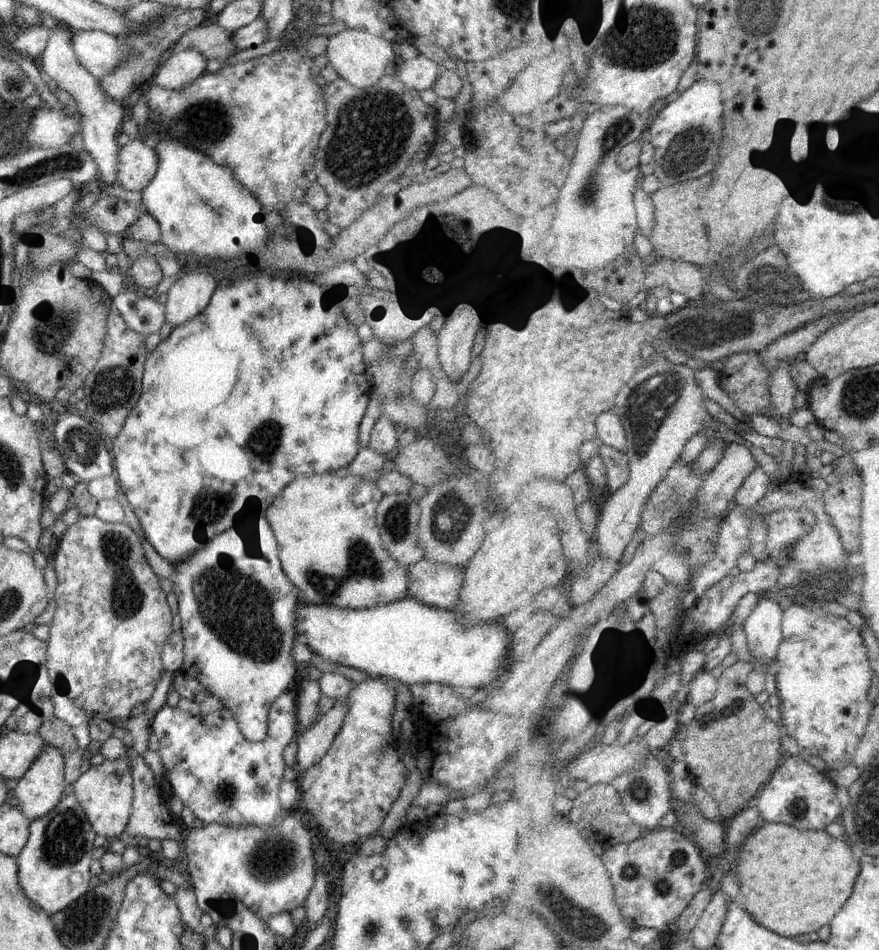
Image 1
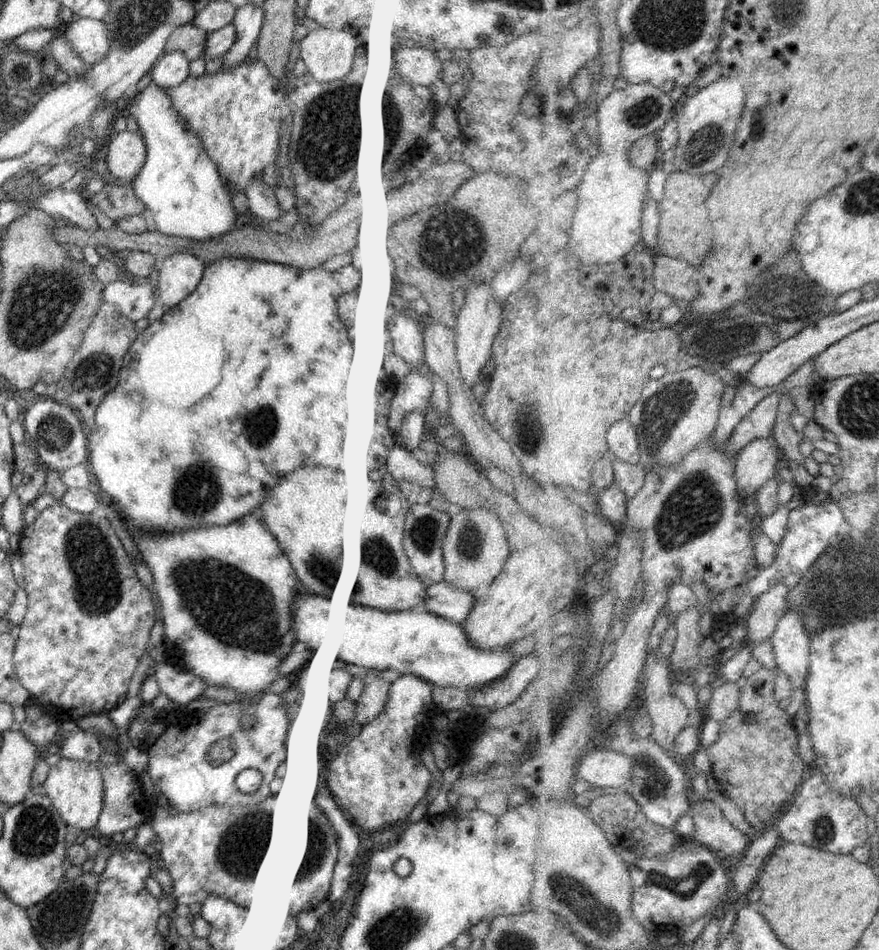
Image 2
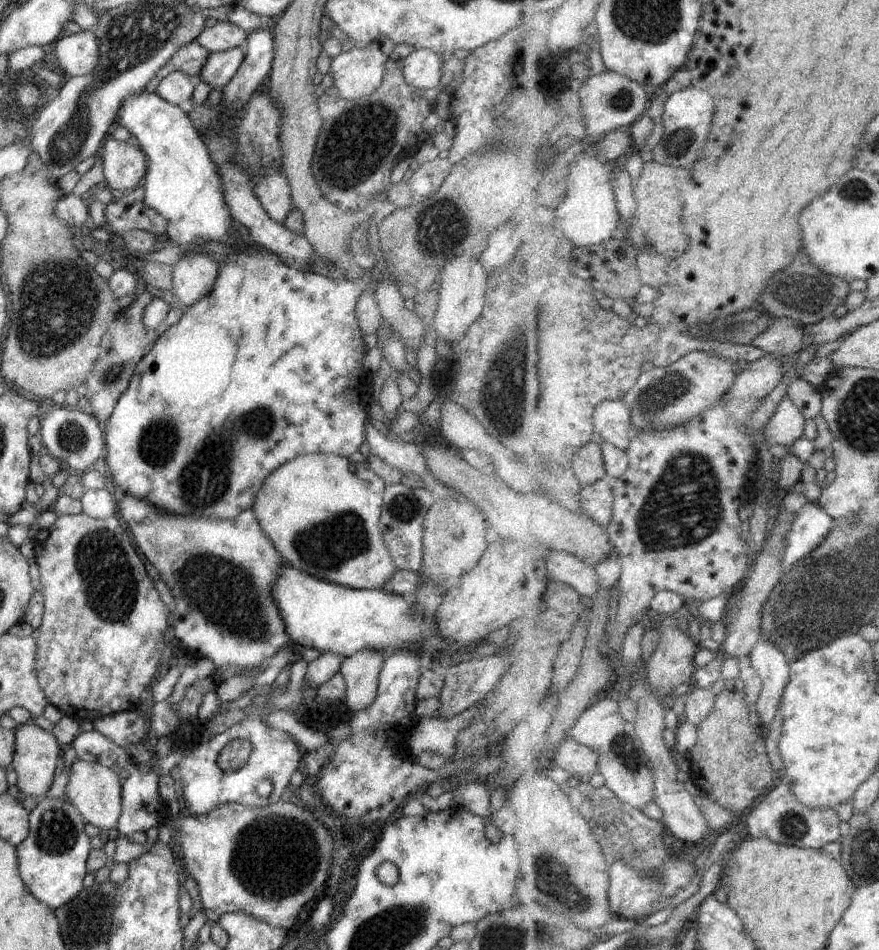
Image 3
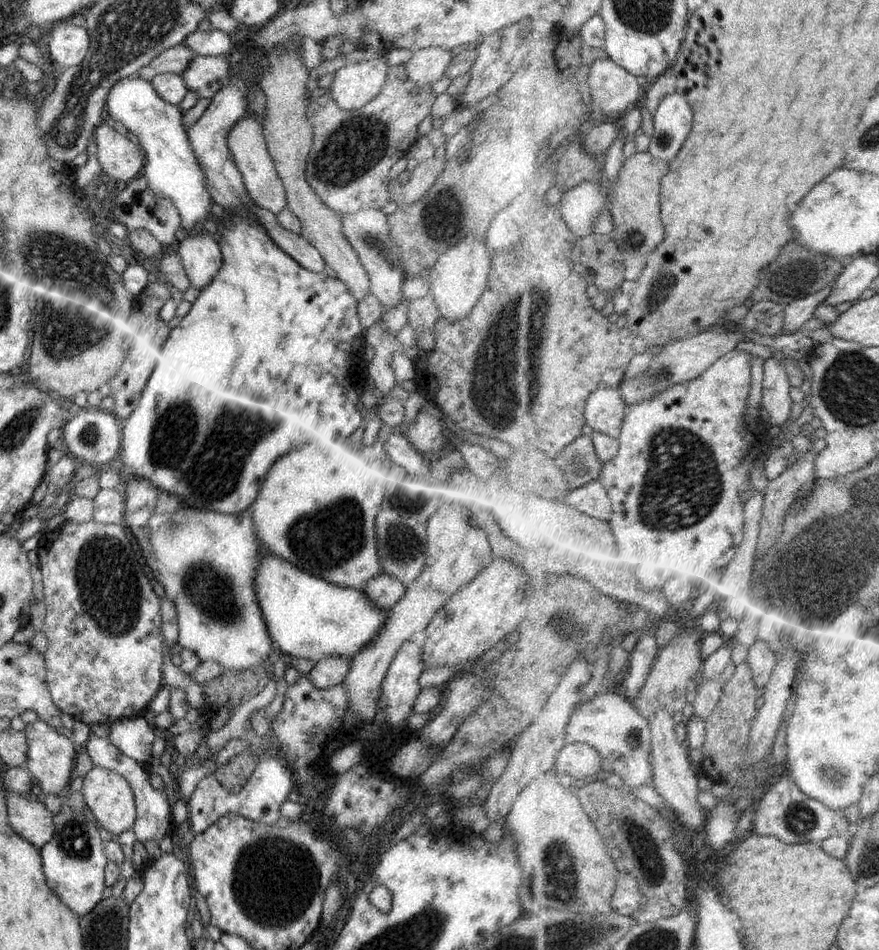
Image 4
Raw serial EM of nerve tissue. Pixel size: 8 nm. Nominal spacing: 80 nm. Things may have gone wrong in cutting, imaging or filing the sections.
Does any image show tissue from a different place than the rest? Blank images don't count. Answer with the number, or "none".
none

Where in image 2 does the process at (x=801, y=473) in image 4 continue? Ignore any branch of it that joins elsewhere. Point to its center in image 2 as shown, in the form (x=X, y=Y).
(x=771, y=608)

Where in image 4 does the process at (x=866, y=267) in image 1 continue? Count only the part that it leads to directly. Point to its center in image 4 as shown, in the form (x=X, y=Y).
(x=843, y=218)

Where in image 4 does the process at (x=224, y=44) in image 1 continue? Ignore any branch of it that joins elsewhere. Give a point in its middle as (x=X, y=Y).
(x=173, y=60)

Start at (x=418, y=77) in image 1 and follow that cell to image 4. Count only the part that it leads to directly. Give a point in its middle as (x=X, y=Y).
(x=427, y=65)

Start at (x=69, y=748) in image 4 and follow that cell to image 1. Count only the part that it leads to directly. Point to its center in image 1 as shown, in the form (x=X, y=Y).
(x=39, y=791)

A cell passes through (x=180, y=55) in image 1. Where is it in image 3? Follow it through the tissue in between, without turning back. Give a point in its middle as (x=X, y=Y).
(x=176, y=88)

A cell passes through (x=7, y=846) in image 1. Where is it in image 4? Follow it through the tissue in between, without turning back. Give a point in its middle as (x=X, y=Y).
(x=29, y=818)

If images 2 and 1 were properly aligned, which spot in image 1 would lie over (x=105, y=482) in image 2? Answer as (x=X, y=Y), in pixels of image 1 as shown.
(x=131, y=490)

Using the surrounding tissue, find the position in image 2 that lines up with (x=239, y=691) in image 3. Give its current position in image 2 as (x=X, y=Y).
(x=229, y=691)

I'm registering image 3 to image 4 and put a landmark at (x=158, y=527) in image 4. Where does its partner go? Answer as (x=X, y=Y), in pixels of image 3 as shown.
(x=152, y=522)

